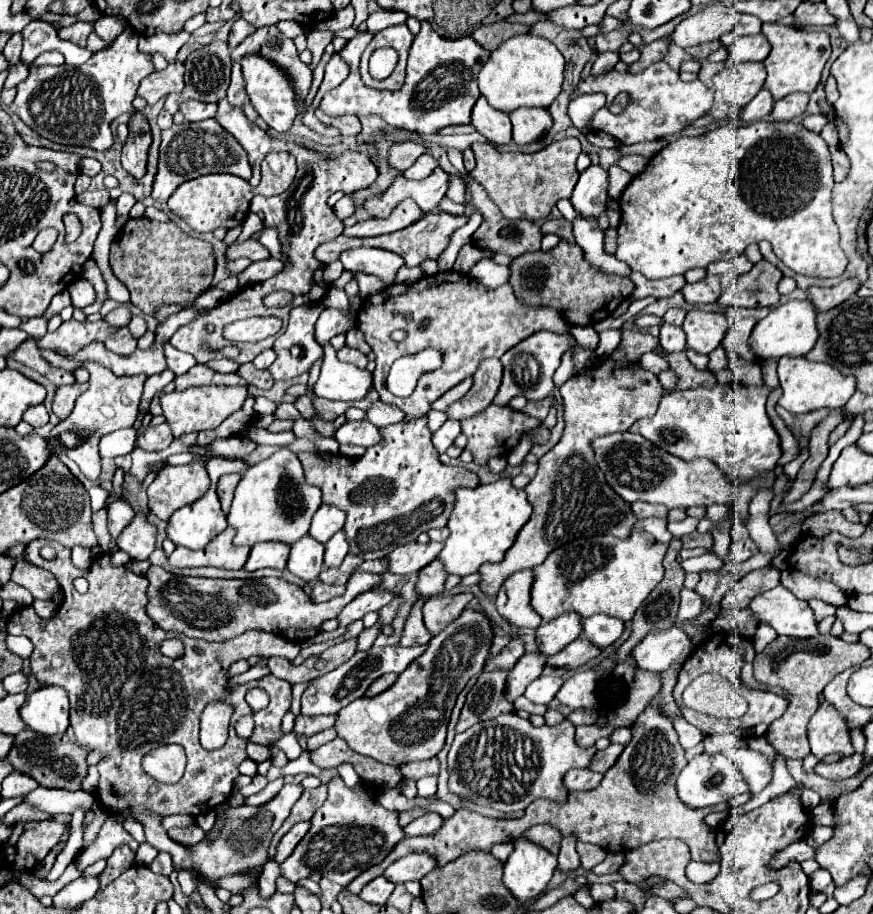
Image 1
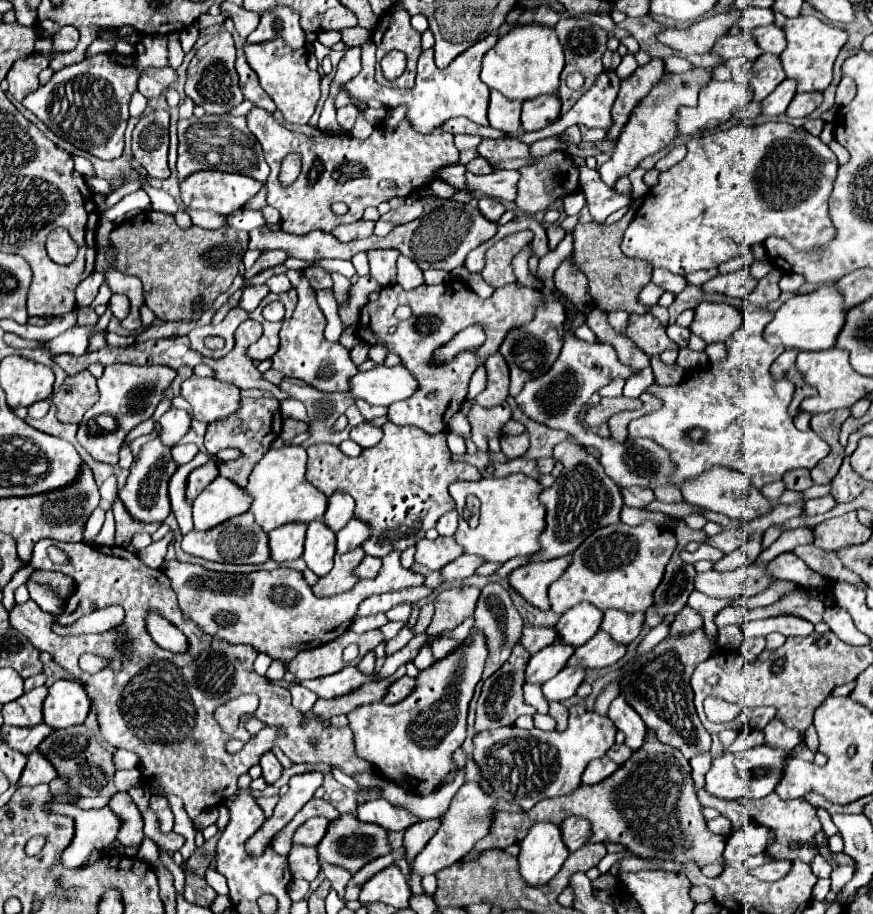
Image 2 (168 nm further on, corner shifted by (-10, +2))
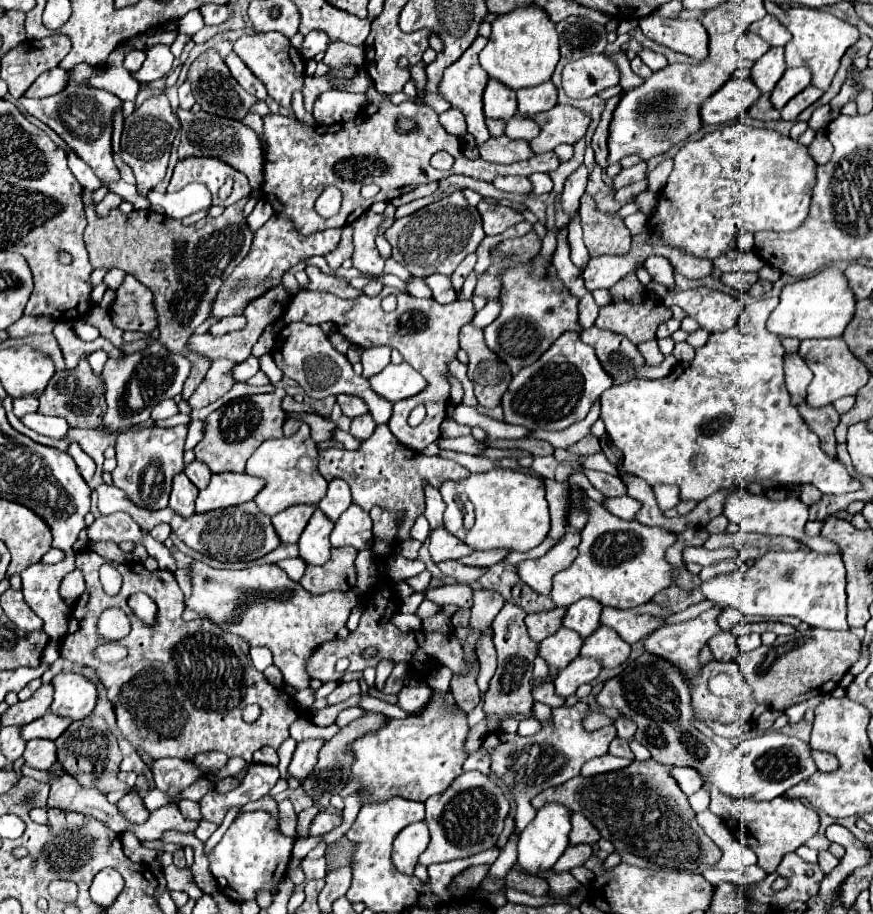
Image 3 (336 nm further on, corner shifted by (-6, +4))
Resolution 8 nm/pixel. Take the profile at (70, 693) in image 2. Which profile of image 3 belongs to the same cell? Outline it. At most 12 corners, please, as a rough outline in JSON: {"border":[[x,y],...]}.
{"border":[[79,673],[53,677],[51,711],[85,719],[97,705],[97,685]]}

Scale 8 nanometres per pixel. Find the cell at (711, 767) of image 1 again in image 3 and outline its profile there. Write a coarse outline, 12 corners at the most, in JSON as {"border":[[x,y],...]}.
{"border":[[771,731],[717,767],[725,795],[771,801],[817,771],[809,743]]}

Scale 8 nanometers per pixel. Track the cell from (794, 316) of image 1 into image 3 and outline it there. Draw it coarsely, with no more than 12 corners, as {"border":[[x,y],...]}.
{"border":[[837,267],[783,287],[767,329],[841,337],[855,295]]}

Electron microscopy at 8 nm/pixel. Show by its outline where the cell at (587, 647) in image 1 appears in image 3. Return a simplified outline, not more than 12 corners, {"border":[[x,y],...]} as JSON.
{"border":[[601,625],[583,643],[581,655],[603,667],[619,667],[631,647]]}

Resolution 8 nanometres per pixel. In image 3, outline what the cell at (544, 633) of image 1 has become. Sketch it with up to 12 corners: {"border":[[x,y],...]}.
{"border":[[579,599],[567,609],[563,625],[585,639],[599,627],[595,599]]}

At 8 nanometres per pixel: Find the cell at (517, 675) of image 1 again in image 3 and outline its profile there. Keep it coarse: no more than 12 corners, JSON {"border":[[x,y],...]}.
{"border":[[561,627],[539,643],[551,669],[561,671],[579,655],[583,639]]}

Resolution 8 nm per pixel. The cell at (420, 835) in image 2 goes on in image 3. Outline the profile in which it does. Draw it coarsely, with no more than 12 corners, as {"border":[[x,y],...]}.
{"border":[[427,823],[405,827],[393,841],[393,863],[413,875],[429,845]]}

